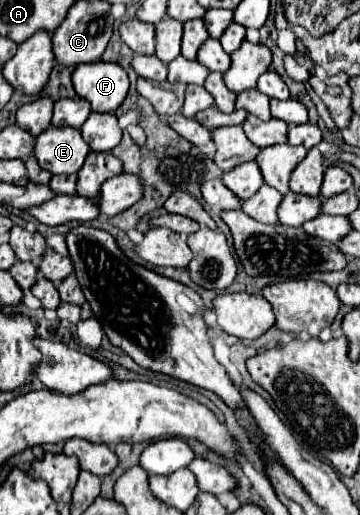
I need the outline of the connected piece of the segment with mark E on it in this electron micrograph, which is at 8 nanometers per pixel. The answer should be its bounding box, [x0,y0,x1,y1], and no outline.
[34,125,90,175]

